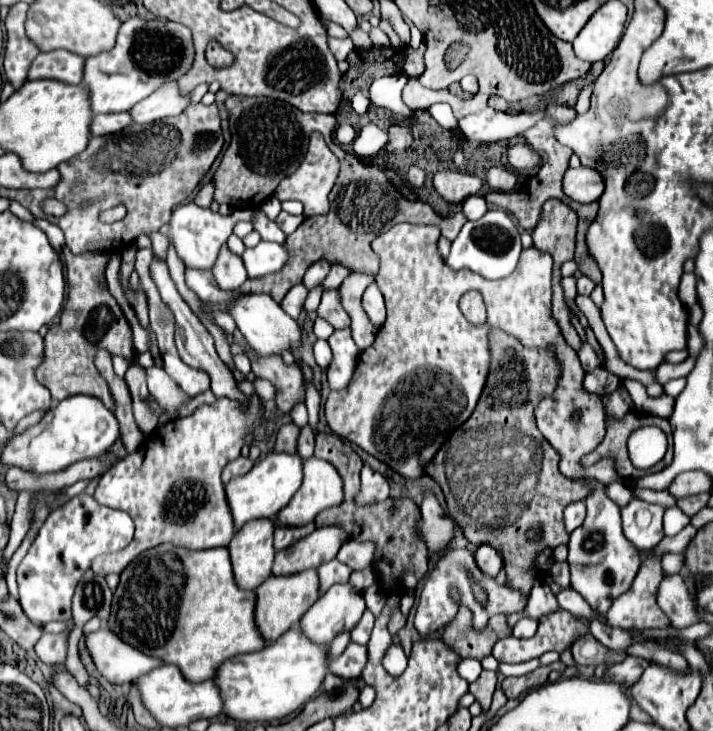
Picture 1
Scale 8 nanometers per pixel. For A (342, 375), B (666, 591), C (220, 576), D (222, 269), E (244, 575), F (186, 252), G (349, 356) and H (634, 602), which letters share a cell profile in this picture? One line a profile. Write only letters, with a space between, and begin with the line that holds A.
A G
B
C
D
E
F
H

